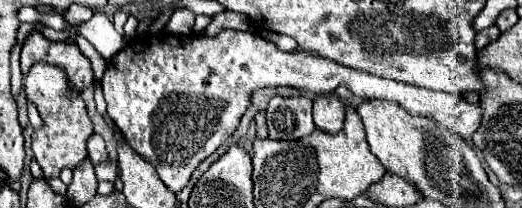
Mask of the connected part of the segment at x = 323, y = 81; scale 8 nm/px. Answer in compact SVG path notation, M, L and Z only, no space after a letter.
M223 30L213 38L207 38L207 36L191 36L191 40L185 40L185 38L187 36L173 36L167 32L143 34L127 42L127 46L107 62L107 70L101 78L103 96L107 100L107 114L111 116L115 126L123 132L127 144L149 164L155 166L159 178L171 192L183 190L193 170L237 130L239 120L249 106L251 92L265 86L287 86L287 88L297 88L301 92L311 92L317 96L329 94L337 86L347 86L355 96L363 100L375 100L375 98L393 100L399 106L403 106L409 114L431 118L433 122L463 136L465 140L471 140L471 134L479 128L479 122L481 122L481 108L477 104L469 104L459 94L435 92L427 88L403 84L397 80L371 76L367 72L359 72L359 70L335 64L333 60L319 58L305 52L281 52L271 42L265 42L261 36L255 36L251 32Z

